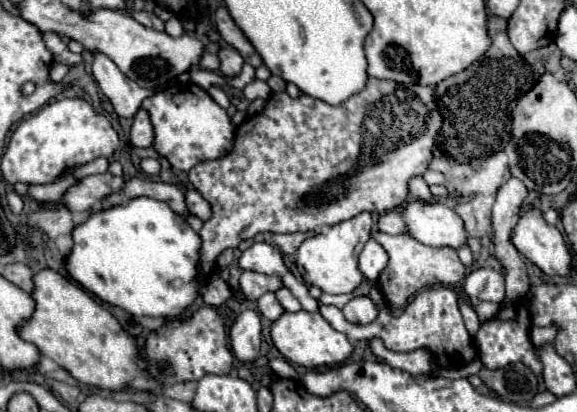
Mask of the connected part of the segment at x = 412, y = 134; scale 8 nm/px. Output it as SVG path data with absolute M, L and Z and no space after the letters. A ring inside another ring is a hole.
M369 77L361 93L337 107L309 95L291 99L285 91L271 93L265 109L237 127L235 145L225 157L203 161L187 173L191 185L209 201L213 211L199 231L199 277L213 271L215 259L225 249L237 249L239 241L257 233L313 231L321 225L347 221L361 211L383 213L405 205L407 181L427 169L439 125L443 121L435 105L433 87L423 85L395 85L395 81Z

